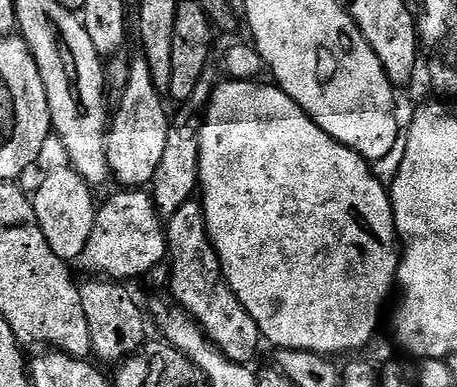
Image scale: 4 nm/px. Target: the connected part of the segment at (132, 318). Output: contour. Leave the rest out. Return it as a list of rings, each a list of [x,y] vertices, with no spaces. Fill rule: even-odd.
[[[104,278],[90,280],[92,281],[83,283],[80,288],[84,318],[88,318],[88,334],[92,334],[90,350],[95,361],[103,360],[98,362],[117,366],[133,352],[139,352],[142,345],[147,343],[146,316],[142,313],[141,306],[134,301],[133,294],[126,289],[125,283]]]

